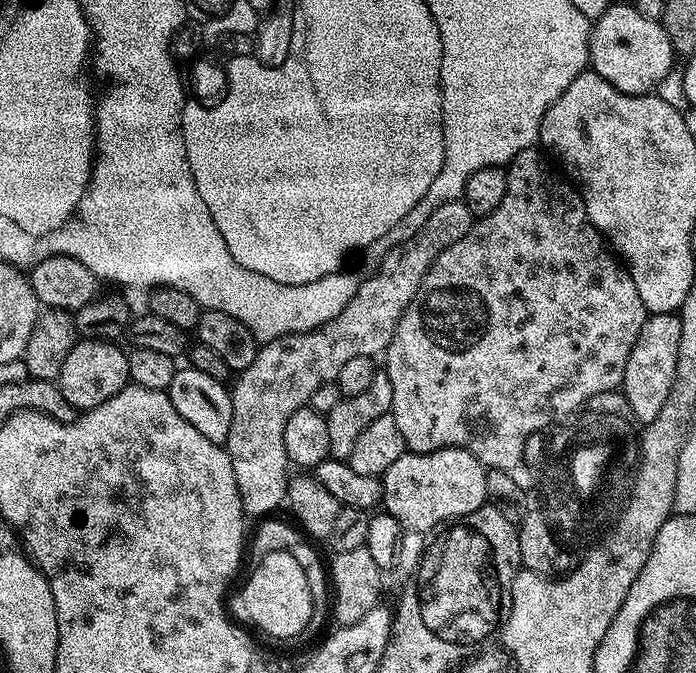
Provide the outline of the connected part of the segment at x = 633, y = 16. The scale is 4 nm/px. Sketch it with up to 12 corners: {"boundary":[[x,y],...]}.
{"boundary":[[613,2],[591,25],[591,71],[643,96],[673,71],[663,24]]}

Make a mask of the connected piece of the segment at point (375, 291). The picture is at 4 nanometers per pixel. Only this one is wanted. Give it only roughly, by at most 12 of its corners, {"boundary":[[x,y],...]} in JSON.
{"boundary":[[438,206],[333,320],[260,344],[231,385],[242,506],[290,479],[286,422],[350,358],[387,349],[438,254],[471,230]]}

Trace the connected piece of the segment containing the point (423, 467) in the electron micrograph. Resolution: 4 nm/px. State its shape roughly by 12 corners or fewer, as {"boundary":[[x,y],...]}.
{"boundary":[[464,448],[405,451],[382,477],[405,533],[485,507],[486,469]]}

